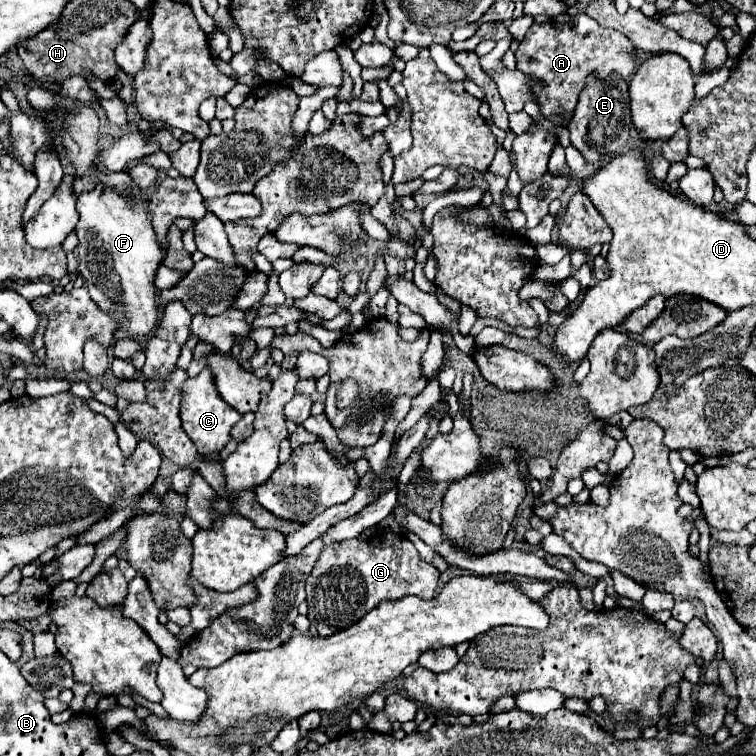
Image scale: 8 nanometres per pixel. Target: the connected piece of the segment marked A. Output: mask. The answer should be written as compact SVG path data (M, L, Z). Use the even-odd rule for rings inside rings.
M576 15L576 17L572 17L570 23L562 23L562 25L560 23L534 23L528 29L528 33L524 35L524 39L520 41L520 47L516 51L516 61L518 61L520 71L524 71L526 75L532 75L544 83L544 87L536 91L540 111L546 117L552 117L558 113L572 117L574 107L578 103L578 95L586 83L586 77L590 73L594 73L596 77L608 77L612 73L618 73L622 79L628 79L636 69L634 51L636 51L634 45L620 31L604 29L594 19L590 19L588 15Z

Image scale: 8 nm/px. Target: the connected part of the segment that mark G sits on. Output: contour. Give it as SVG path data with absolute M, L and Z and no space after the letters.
M376 533L368 541L348 539L324 547L310 579L306 579L308 619L316 625L322 637L330 637L358 623L380 601L416 595L432 599L438 587L440 571L424 563L418 553L412 553L412 543L400 533Z

